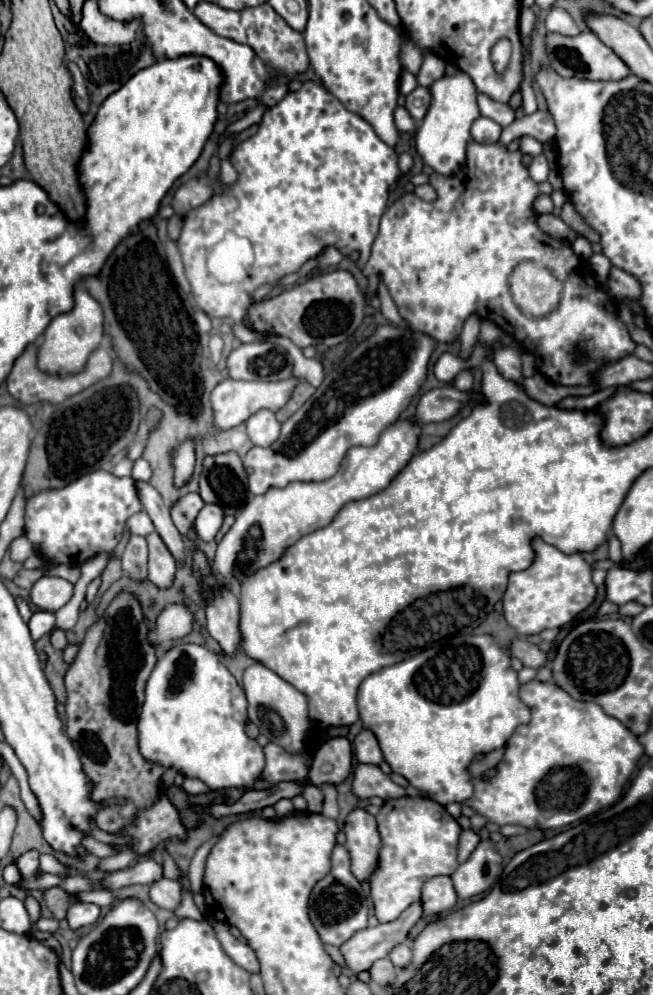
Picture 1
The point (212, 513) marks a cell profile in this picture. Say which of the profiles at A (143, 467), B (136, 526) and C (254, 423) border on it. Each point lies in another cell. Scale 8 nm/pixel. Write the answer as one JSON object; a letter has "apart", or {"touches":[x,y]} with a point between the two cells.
{"A":"apart","B":"apart","C":"apart"}

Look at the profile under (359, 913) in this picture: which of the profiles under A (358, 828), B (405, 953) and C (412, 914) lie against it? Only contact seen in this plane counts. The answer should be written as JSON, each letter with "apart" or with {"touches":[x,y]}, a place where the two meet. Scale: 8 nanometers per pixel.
{"A":{"touches":[350,864]},"B":"apart","C":{"touches":[353,934]}}

